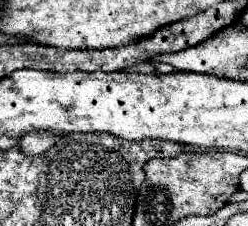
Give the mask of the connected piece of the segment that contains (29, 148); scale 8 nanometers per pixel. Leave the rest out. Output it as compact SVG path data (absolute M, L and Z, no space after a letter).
M27 133L19 139L17 147L23 149L23 153L27 155L39 155L39 153L45 153L57 139L59 137L51 133Z

